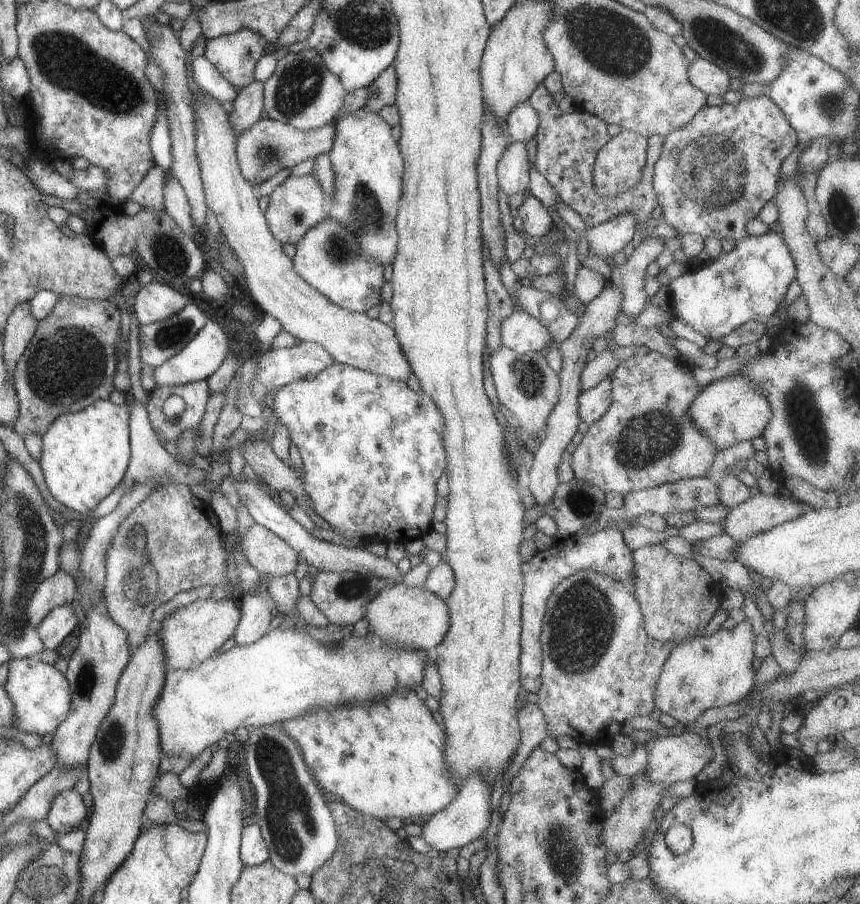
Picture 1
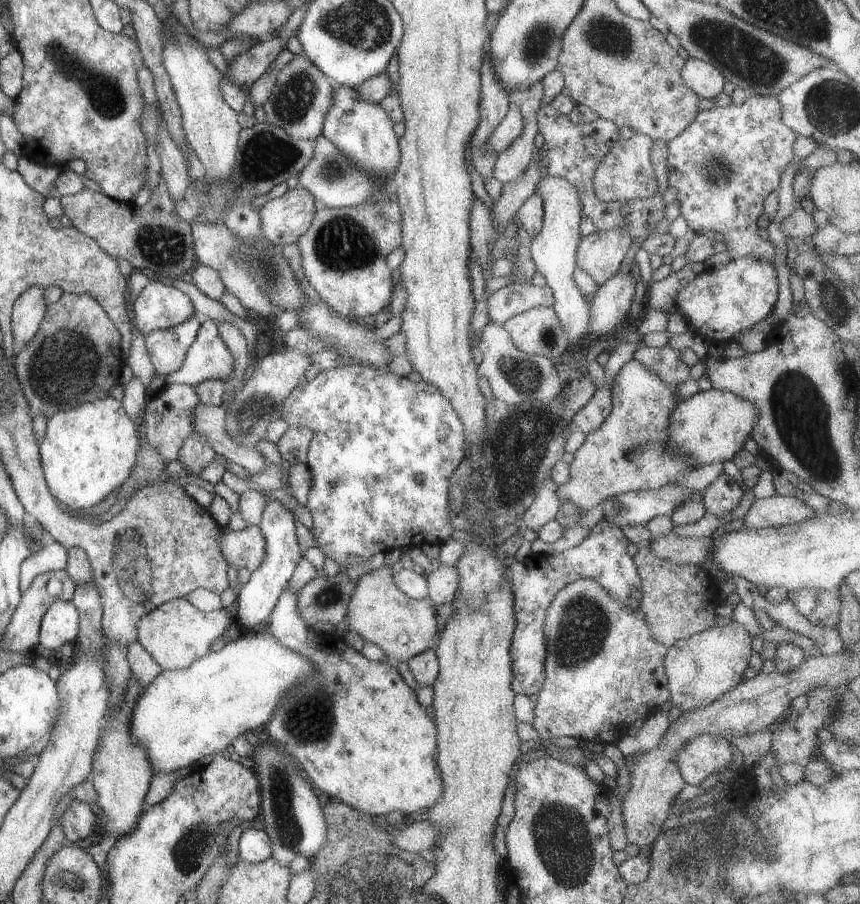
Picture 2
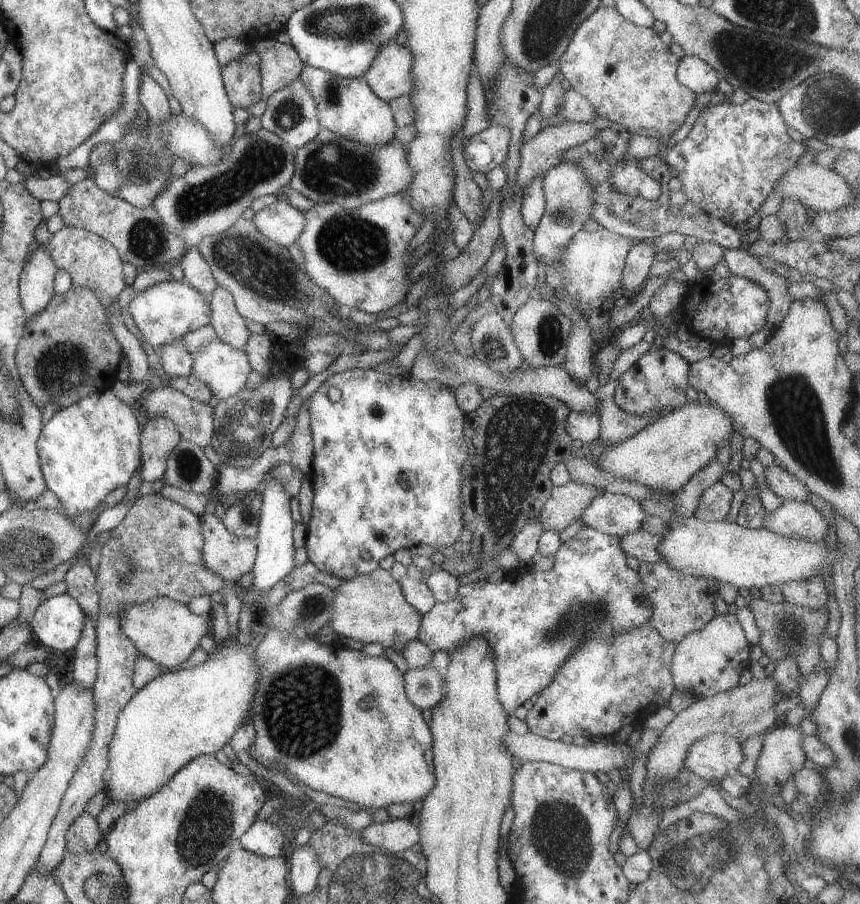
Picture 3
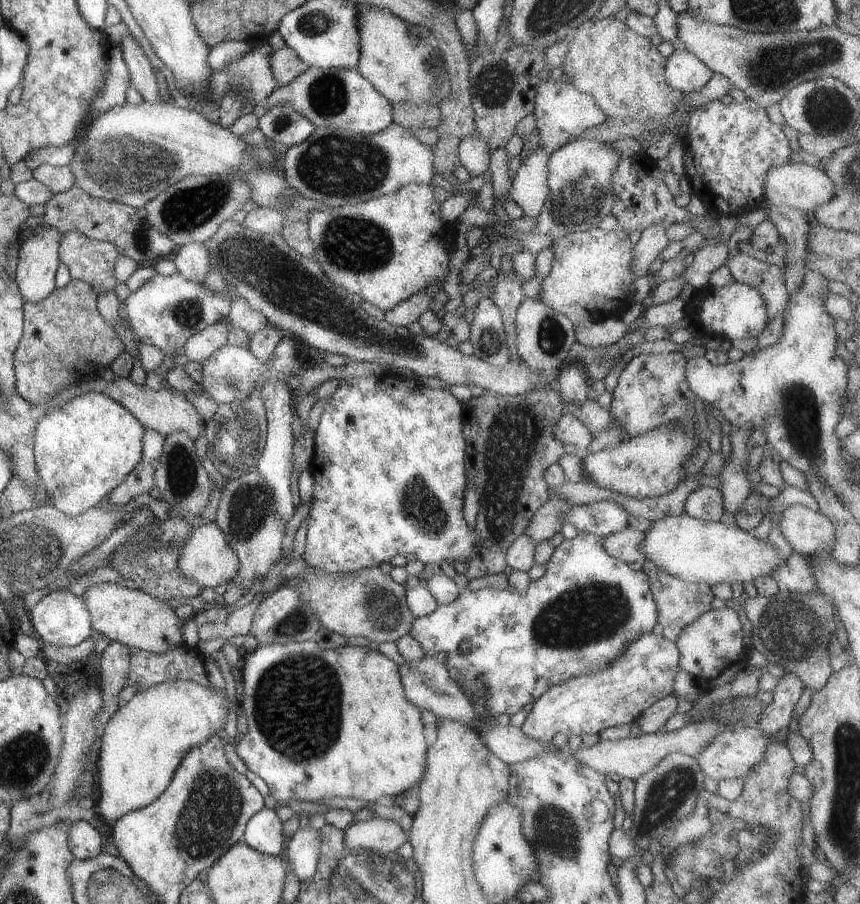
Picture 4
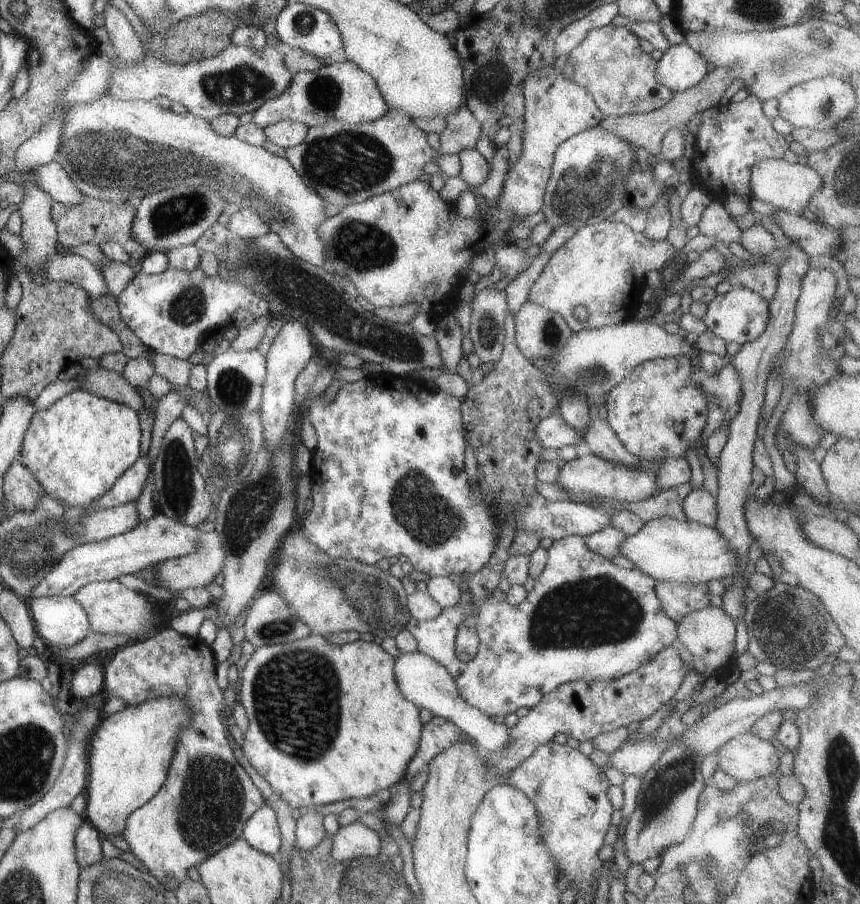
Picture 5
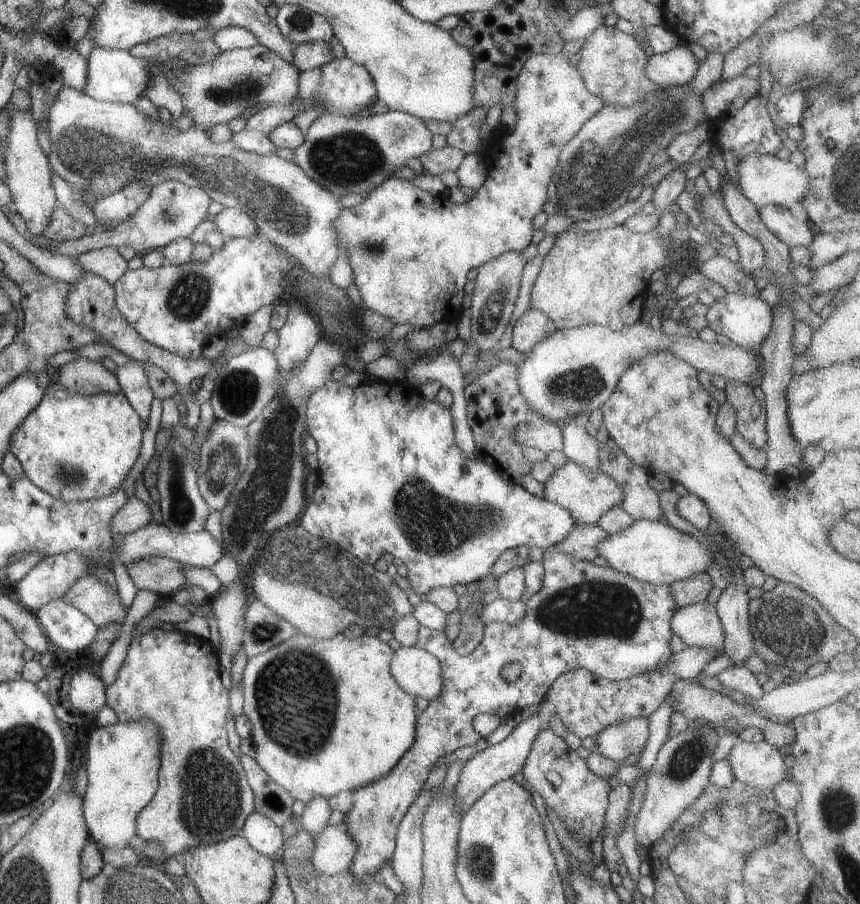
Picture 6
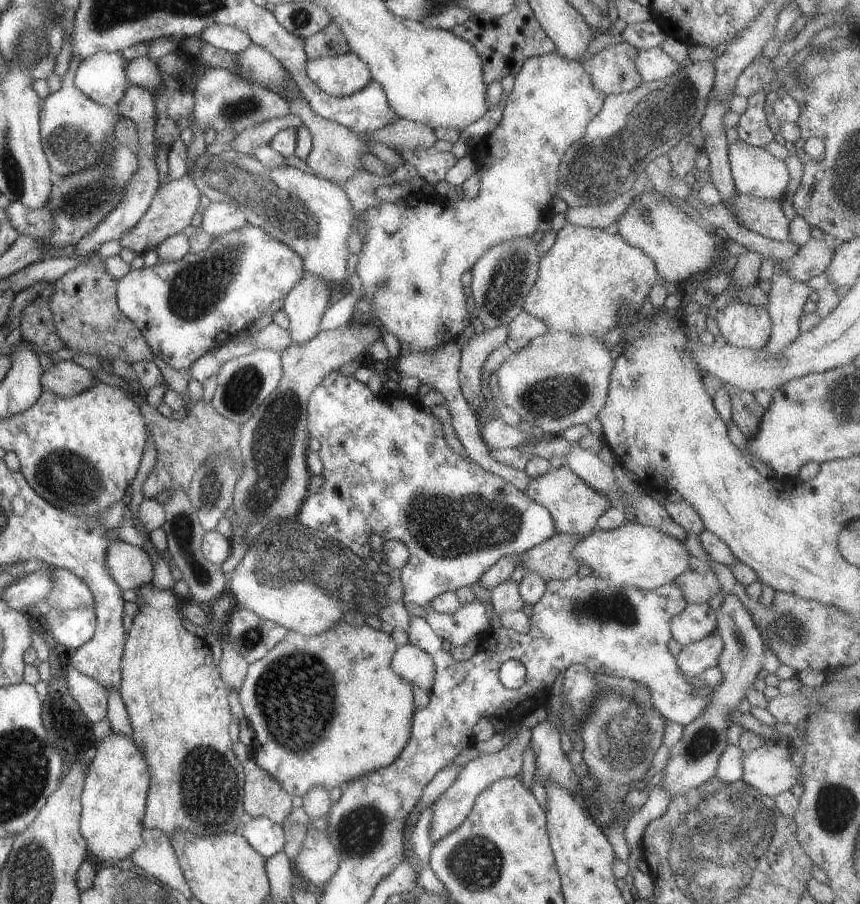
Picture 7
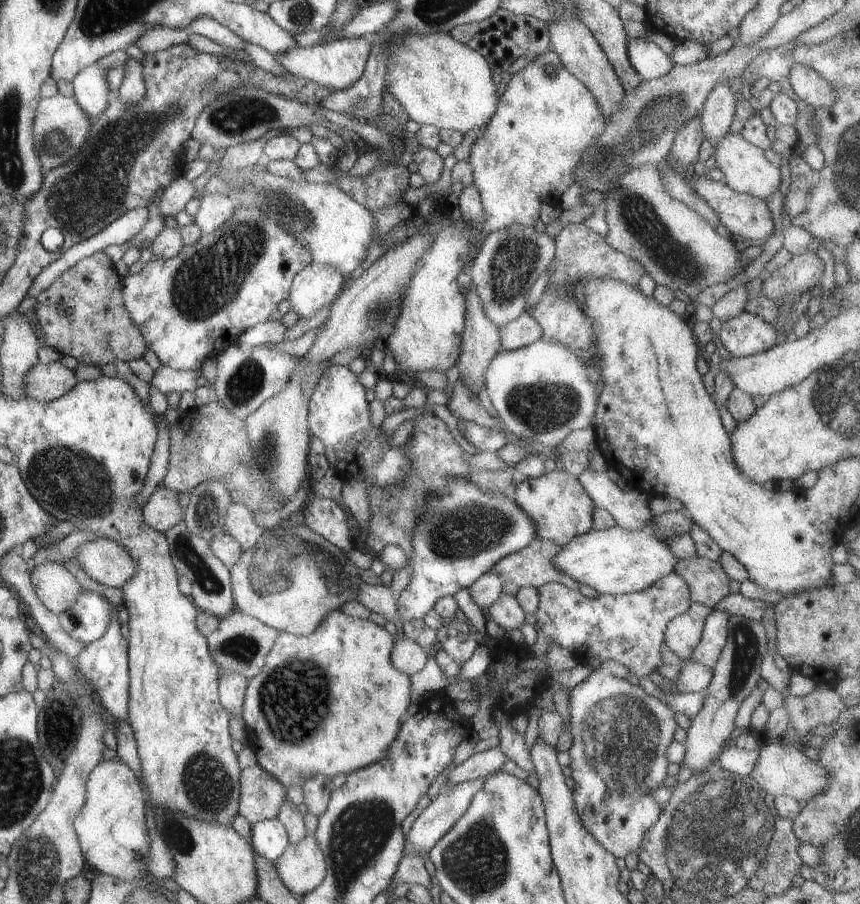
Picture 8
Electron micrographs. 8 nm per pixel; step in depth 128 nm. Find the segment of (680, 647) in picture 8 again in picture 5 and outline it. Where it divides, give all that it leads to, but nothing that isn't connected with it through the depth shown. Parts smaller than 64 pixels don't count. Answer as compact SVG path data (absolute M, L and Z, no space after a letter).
M707 605L681 618L676 624L676 638L692 654L693 670L703 672L706 678L713 676L725 680L733 669L737 669L735 659L729 657L734 647L734 628L735 622L723 609Z

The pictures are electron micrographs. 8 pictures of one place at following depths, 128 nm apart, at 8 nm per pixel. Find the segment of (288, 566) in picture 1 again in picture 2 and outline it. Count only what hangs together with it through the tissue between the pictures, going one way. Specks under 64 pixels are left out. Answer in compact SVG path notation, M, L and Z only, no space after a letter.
M257 525L240 531L218 528L218 549L228 568L245 568L251 572L264 557L265 539Z

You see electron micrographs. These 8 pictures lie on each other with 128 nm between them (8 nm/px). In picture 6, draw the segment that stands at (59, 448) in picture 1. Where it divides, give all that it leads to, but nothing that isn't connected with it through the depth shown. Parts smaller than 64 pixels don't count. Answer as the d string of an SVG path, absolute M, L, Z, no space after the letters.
M57 387L50 391L47 389L42 394L42 400L38 406L31 412L21 425L15 430L15 434L10 438L8 452L14 454L21 463L24 476L30 479L36 487L44 490L52 497L59 498L65 502L83 501L85 499L98 499L99 497L108 497L115 489L117 489L130 471L131 465L140 453L140 444L142 441L142 426L137 413L131 408L127 399L121 393L97 393L92 395L76 395L66 391L63 387Z

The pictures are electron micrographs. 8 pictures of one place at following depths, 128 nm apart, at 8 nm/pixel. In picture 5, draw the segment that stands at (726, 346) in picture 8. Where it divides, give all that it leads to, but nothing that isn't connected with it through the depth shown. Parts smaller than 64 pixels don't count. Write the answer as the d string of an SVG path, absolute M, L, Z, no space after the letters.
M745 287L730 288L727 292L715 295L706 304L705 315L701 318L707 331L713 332L715 336L726 342L737 342L745 344L757 338L763 331L768 319L768 302L761 298L756 292Z

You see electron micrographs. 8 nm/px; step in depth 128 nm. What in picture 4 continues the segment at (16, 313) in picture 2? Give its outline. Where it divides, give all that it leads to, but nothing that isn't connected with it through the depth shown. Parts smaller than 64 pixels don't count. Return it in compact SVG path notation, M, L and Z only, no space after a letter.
M40 225L20 242L17 272L14 274L22 297L29 302L43 300L54 288L58 267L60 232Z

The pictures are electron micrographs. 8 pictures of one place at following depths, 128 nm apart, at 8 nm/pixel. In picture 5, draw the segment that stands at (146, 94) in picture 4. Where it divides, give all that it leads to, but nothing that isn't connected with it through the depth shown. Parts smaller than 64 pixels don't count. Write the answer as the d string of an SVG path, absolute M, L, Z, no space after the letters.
M107 3L103 7L101 15L104 19L103 25L115 52L128 65L134 65L135 61L142 61L142 58L145 56L142 43L137 38L128 20L123 16L123 13L115 6Z

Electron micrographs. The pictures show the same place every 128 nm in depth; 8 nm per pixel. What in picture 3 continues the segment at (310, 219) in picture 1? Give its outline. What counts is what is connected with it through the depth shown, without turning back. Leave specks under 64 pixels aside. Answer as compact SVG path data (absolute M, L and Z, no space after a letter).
M281 201L255 211L251 220L265 238L284 247L296 240L305 224L304 214Z

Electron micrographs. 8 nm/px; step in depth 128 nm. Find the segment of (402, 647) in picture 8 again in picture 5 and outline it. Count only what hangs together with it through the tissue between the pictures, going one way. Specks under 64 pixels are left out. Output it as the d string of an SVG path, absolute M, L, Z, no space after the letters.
M415 650L400 653L394 658L393 676L403 698L416 704L418 708L429 710L433 717L443 717L453 723L457 729L472 738L475 746L483 752L499 751L507 746L509 729L505 725L495 724L490 717L480 710L469 706L461 698L456 684L444 666L430 656Z

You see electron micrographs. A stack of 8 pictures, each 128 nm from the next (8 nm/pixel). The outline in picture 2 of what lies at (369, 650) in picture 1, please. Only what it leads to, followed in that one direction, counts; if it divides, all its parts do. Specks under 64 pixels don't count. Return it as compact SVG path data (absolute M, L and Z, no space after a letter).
M269 632L261 634L241 633L236 639L226 640L224 646L216 652L207 652L201 658L194 660L187 668L177 670L162 670L155 678L151 679L151 682L147 685L147 688L142 690L140 697L134 704L134 709L130 714L130 738L138 743L140 747L143 747L148 754L150 760L150 767L153 775L157 773L170 773L177 769L183 768L191 763L197 763L197 760L201 756L207 756L207 754L215 755L216 752L227 748L227 745L236 737L241 735L245 730L261 732L263 726L271 718L272 712L275 710L280 698L299 681L302 681L305 677L312 677L318 675L316 667L314 667L303 655L289 650L287 647L281 646L275 642L273 635Z

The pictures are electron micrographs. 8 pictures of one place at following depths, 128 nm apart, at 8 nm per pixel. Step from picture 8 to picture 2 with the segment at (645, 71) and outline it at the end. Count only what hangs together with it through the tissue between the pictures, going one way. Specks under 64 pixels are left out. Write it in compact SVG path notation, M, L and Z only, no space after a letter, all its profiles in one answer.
M689 57L680 70L684 85L700 99L715 97L721 92L725 79L709 63Z

